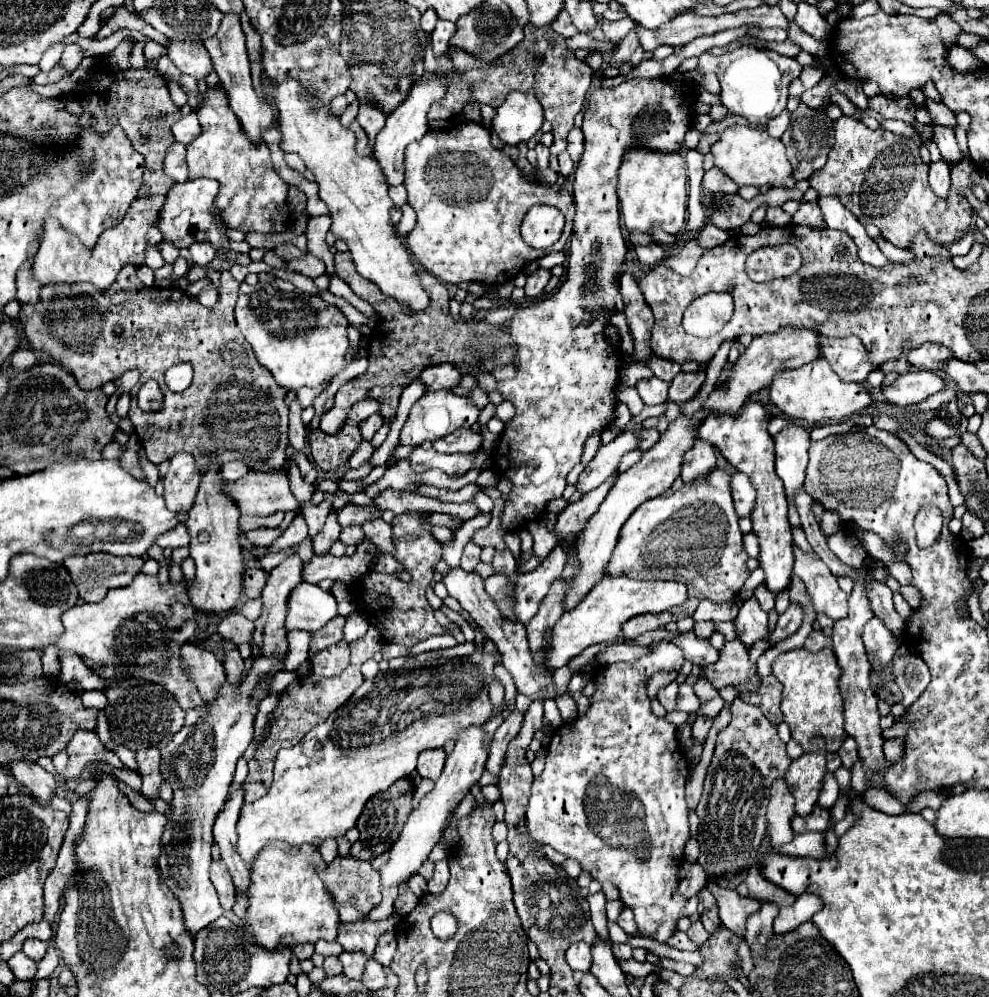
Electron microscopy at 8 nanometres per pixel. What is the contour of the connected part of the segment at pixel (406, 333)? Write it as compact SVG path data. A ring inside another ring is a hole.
M337 251L335 253L335 271L337 277L343 279L357 297L365 299L373 305L373 309L381 317L381 327L387 337L371 337L371 349L369 349L369 369L359 375L357 379L351 379L345 383L337 395L335 405L321 417L319 429L323 433L335 435L345 425L345 415L353 407L353 403L371 397L381 403L381 415L385 419L393 419L399 405L399 395L403 391L403 385L407 385L405 377L419 377L421 369L425 365L435 363L453 363L457 367L463 365L463 373L469 373L471 367L479 367L481 371L491 371L493 365L509 365L513 361L513 349L509 349L509 337L505 337L505 331L501 331L499 325L485 325L483 317L473 317L471 321L453 321L449 317L449 295L445 285L429 275L427 271L417 271L417 277L423 285L423 289L429 295L429 305L423 311L413 311L409 305L399 303L397 299L385 295L377 285L361 277L355 269L353 257L349 251Z

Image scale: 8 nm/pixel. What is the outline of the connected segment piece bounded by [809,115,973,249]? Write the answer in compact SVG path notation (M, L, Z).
M843 115L835 121L835 145L829 151L827 165L819 171L813 171L813 175L809 177L809 183L819 193L819 197L829 197L829 195L837 197L847 209L853 209L859 205L861 213L857 215L857 219L861 223L871 221L873 225L877 225L881 229L881 235L887 241L891 241L895 247L909 249L919 231L925 231L927 237L939 245L951 245L969 231L973 207L969 205L963 191L973 187L971 169L973 169L973 165L971 165L969 157L965 157L961 163L957 163L951 173L949 197L941 199L931 191L931 187L927 183L927 165L921 161L919 147L911 139L897 137L891 131L881 131L881 129L871 131L861 121L855 121L855 119L849 119Z

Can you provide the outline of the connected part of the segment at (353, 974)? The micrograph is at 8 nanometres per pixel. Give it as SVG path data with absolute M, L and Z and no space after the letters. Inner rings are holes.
M343 951L343 953L339 955L339 961L343 963L343 973L345 973L349 979L355 979L355 981L361 981L361 979L363 979L363 969L365 969L367 957L361 957L361 953Z

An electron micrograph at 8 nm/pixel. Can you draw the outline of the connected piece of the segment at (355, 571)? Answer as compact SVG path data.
M365 540L350 557L335 557L331 553L327 553L325 557L315 555L311 563L305 565L305 581L319 583L321 579L331 579L331 581L353 583L357 577L369 571L377 552L375 545Z

